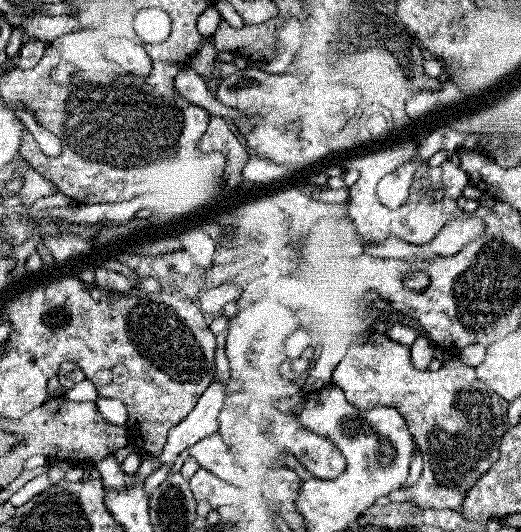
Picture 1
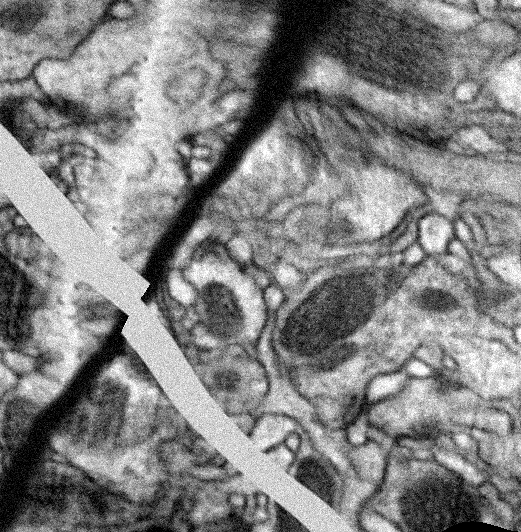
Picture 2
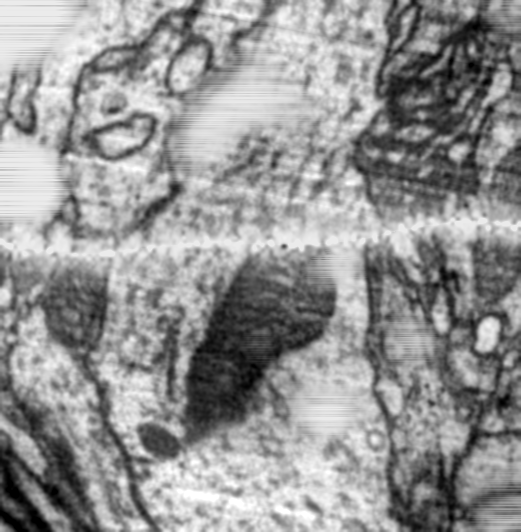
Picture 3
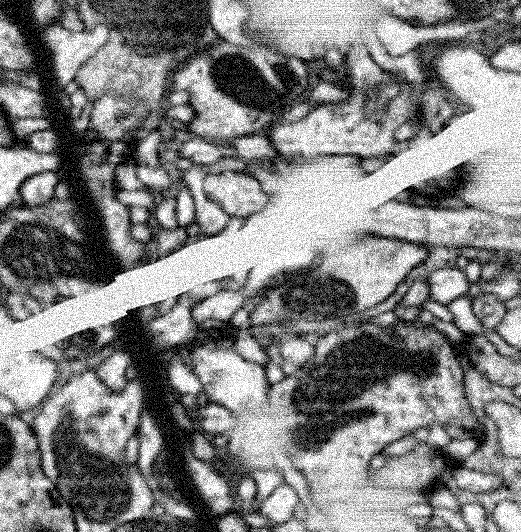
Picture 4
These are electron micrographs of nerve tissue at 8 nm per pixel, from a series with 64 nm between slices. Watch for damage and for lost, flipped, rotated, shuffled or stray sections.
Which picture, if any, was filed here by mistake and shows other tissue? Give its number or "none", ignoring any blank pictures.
3

